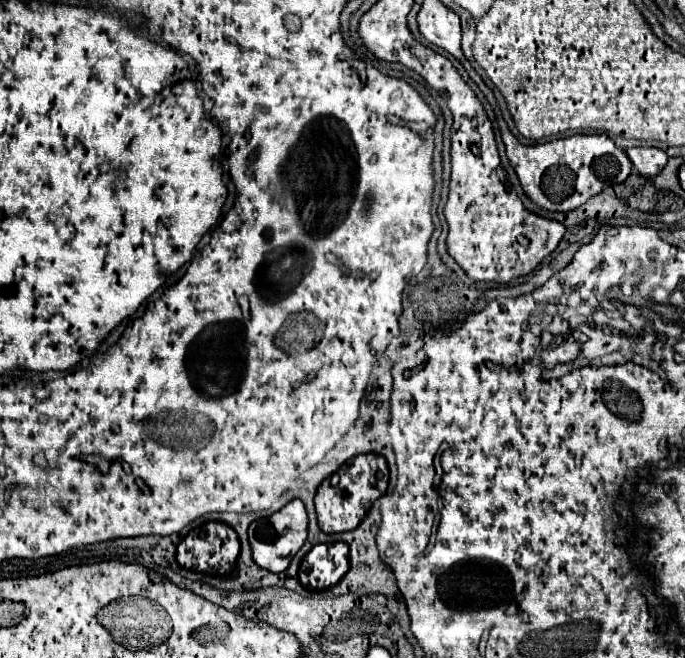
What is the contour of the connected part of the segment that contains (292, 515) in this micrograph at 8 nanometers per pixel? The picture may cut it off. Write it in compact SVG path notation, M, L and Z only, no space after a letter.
M291 500L287 506L283 506L273 516L255 520L249 526L249 544L251 544L253 560L271 572L285 570L291 558L297 554L297 550L305 544L305 540L307 540L307 512L301 500Z

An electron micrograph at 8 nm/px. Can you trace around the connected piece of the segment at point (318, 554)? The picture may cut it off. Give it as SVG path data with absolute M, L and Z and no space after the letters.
M343 542L318 544L304 557L298 576L300 583L307 589L322 591L336 585L348 569L347 544Z

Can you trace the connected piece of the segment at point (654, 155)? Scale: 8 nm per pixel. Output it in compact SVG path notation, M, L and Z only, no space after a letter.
M629 148L625 152L641 176L659 174L667 162L667 154L661 148Z

